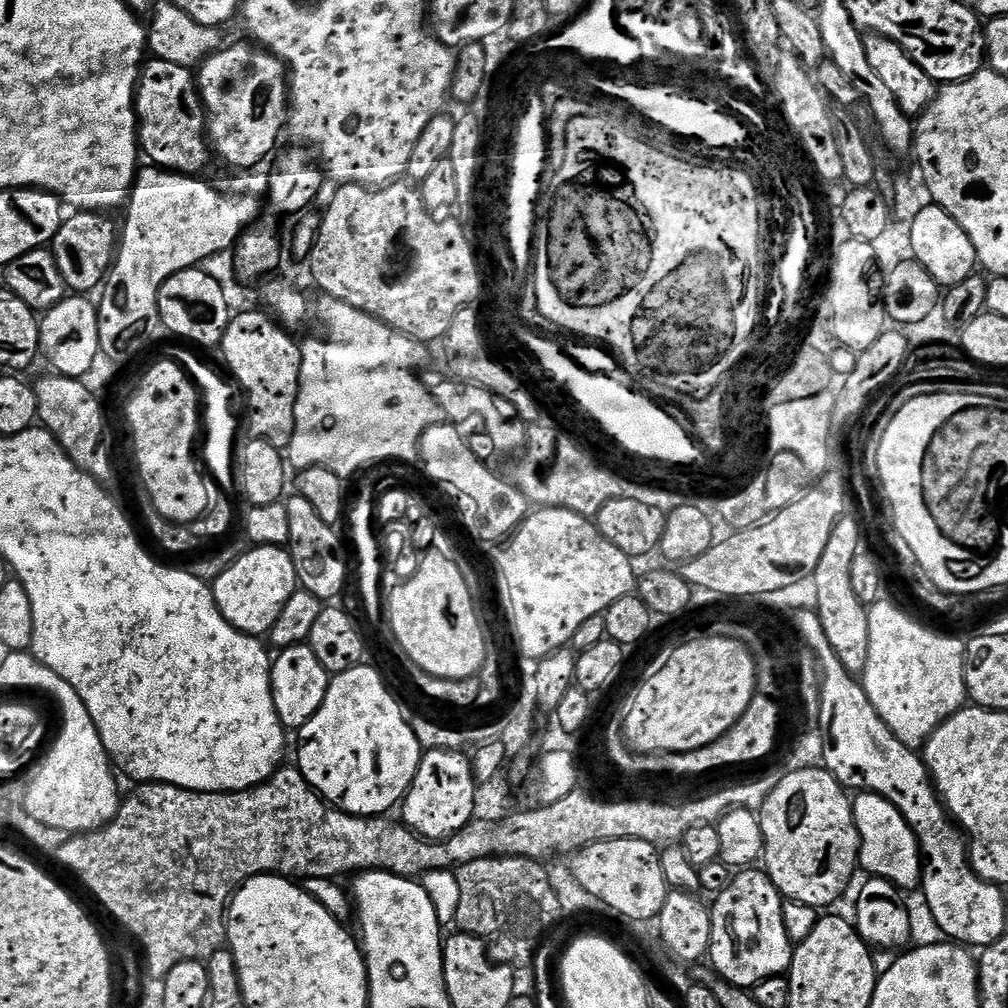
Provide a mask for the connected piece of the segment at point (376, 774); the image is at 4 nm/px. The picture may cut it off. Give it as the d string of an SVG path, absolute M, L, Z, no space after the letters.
M361 666L359 668L351 668L345 672L335 673L328 681L328 689L326 690L326 698L322 698L322 706L318 706L318 714L314 714L314 718L310 718L310 722L306 722L306 726L302 726L298 730L300 736L300 745L296 748L296 760L300 772L306 778L309 786L319 792L325 800L334 808L339 808L341 812L349 812L352 816L367 816L369 818L380 818L388 812L392 807L399 805L403 801L404 796L408 792L408 787L414 782L414 774L420 765L422 749L415 737L414 730L409 724L409 717L404 716L404 712L400 709L398 701L392 697L390 689L384 685L384 680L369 666Z

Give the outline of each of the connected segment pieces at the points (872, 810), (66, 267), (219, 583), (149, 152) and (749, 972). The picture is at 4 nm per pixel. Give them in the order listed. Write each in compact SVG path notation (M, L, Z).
M867 790L852 800L854 822L860 835L859 867L868 871L869 877L890 882L901 890L919 889L924 879L924 861L920 854L920 843L910 830L906 818L886 798Z
M76 210L71 215L61 223L58 234L54 234L50 251L56 260L58 274L64 279L65 289L72 294L92 294L108 278L108 269L118 247L118 224L98 212Z
M249 547L242 553L216 580L210 584L216 605L221 614L239 632L248 636L264 638L269 635L278 622L278 614L282 614L282 606L290 599L298 587L292 553L284 548Z
M149 59L140 69L140 81L136 83L136 126L141 153L148 156L153 165L185 176L196 176L208 164L210 141L208 138L208 117L204 114L204 104L200 101L200 90L193 69L178 66L174 62Z
M760 868L743 869L733 875L726 890L717 893L711 903L711 946L708 960L717 975L728 984L745 990L756 986L768 977L785 975L792 965L794 942L786 933L782 919L784 898L774 886L767 872Z

